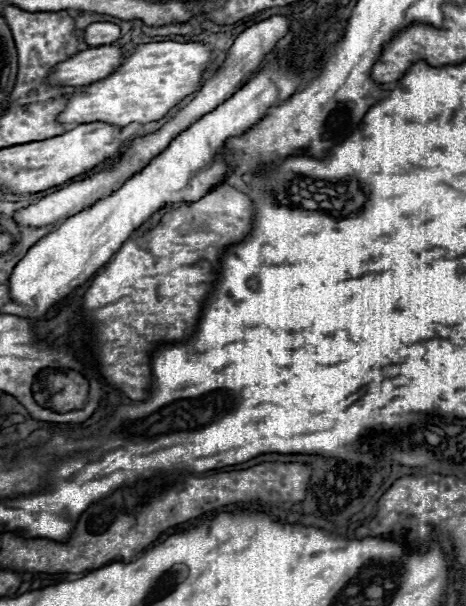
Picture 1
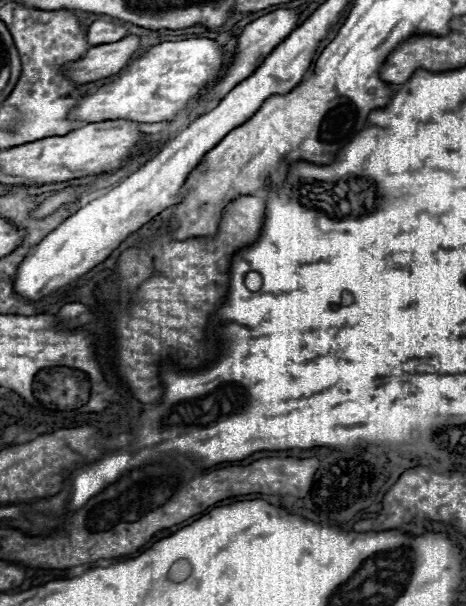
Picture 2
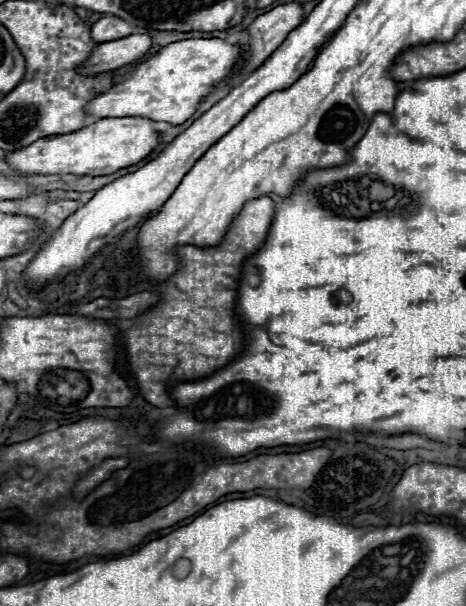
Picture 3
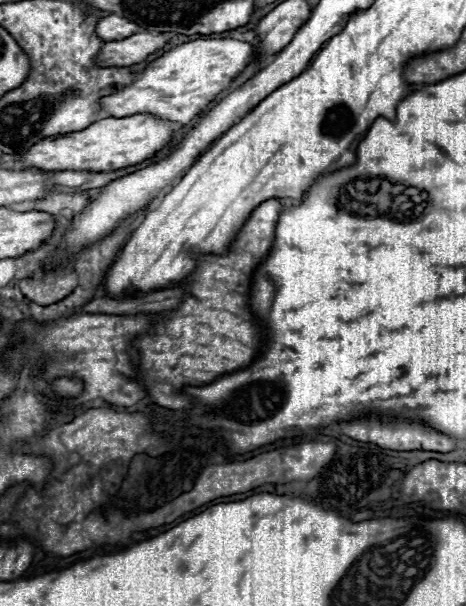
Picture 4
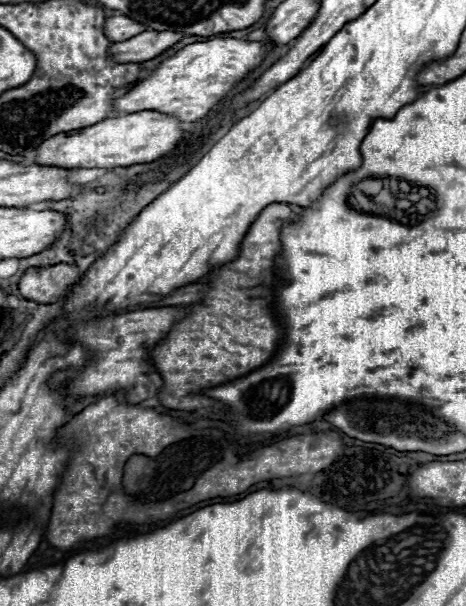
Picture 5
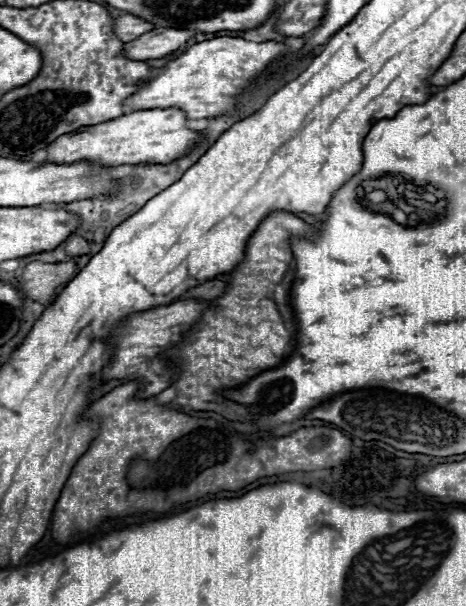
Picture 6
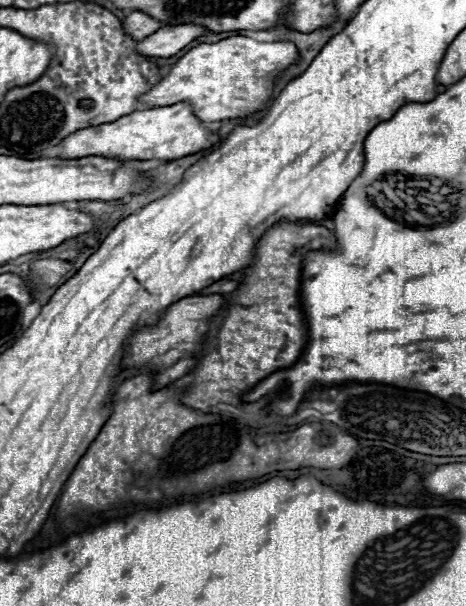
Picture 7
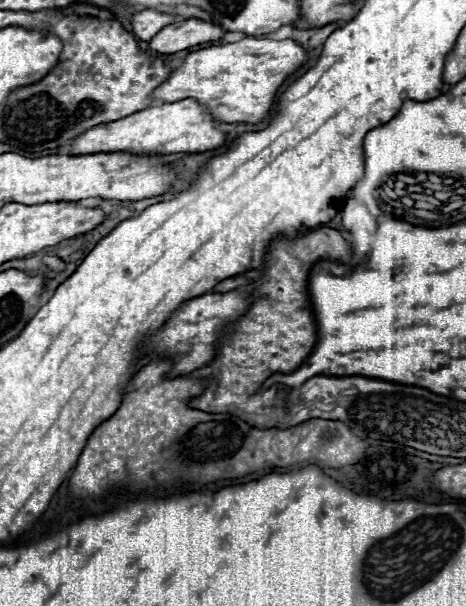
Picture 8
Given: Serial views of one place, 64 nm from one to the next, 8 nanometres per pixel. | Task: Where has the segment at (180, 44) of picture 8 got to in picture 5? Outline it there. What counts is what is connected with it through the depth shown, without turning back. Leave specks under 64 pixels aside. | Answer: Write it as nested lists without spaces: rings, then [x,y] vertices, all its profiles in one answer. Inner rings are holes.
[[[146,30],[142,34],[132,36],[130,40],[124,42],[114,42],[108,48],[108,54],[114,62],[144,62],[150,60],[164,50],[168,50],[172,44],[176,44],[182,38],[178,32],[156,32],[156,30]]]

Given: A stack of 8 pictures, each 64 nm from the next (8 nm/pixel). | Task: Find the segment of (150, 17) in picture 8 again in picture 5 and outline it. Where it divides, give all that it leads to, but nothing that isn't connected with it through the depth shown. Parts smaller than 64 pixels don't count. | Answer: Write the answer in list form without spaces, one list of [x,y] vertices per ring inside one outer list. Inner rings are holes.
[[[110,16],[110,18],[106,18],[102,30],[112,42],[122,42],[122,40],[128,40],[128,38],[144,32],[146,26],[140,22],[134,22],[128,16]]]

